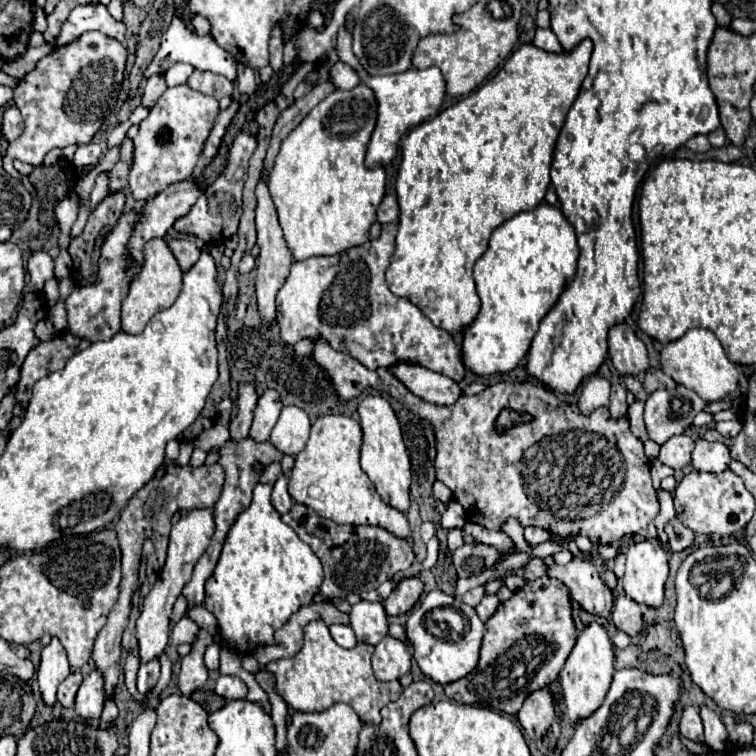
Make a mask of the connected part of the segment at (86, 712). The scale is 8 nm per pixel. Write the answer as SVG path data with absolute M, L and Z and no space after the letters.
M90 671L78 693L76 693L76 703L74 703L74 711L80 719L100 719L102 707L104 707L104 681L100 681L100 673Z

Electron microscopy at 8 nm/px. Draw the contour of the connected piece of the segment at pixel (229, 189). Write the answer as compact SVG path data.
M246 133L236 135L224 173L210 187L206 187L204 195L196 201L196 205L190 209L190 213L180 217L174 223L174 229L178 233L194 235L210 245L210 243L226 241L228 237L232 237L238 231L238 221L242 215L242 187L244 187L244 179L246 179L246 171L248 171L248 159L252 157L254 149L256 149L256 137L246 135Z

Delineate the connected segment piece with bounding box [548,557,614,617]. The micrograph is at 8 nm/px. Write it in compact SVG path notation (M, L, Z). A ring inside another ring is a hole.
M574 557L568 565L552 565L548 569L548 577L556 577L564 581L564 585L572 591L572 599L580 603L590 615L608 617L612 611L612 591L600 581L600 573L588 559Z

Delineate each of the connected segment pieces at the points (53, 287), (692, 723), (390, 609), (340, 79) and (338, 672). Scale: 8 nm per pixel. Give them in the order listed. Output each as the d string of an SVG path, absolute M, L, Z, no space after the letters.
M52 279L44 285L44 299L48 305L54 305L58 301L58 281Z
M682 713L680 733L682 733L682 737L686 737L690 741L702 741L704 739L704 729L702 729L700 713Z
M406 577L398 583L398 587L390 593L390 597L384 601L384 609L388 615L404 615L408 613L414 603L420 599L424 589L424 583L418 577Z
M342 61L330 65L328 67L328 75L330 75L330 79L332 79L336 89L344 89L346 91L346 89L354 89L360 83L356 71L350 65L342 63Z
M310 621L304 627L304 647L300 649L300 653L294 655L292 659L272 661L264 665L264 669L276 673L278 693L294 711L318 713L342 701L356 711L362 723L378 725L380 709L386 703L396 701L402 693L402 687L398 681L390 681L390 683L376 681L370 667L372 651L374 647L364 643L358 643L354 649L344 649L334 643L334 639L328 633L328 627L322 621Z

